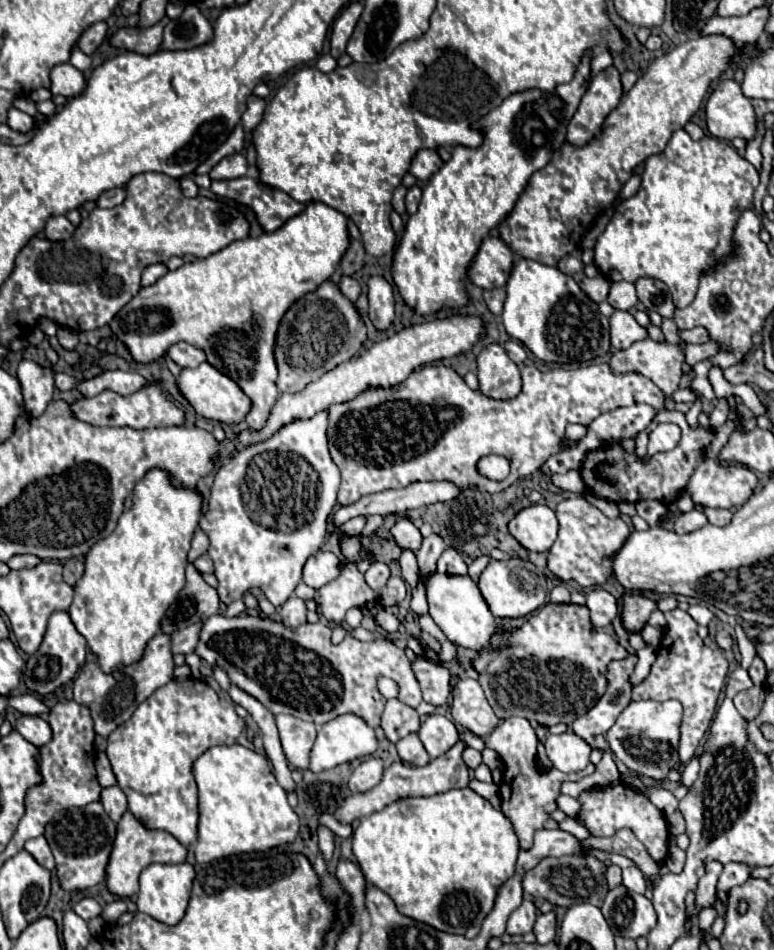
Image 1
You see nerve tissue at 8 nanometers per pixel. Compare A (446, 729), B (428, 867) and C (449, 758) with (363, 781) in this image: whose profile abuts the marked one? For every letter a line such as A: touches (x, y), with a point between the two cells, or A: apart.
A: apart
B: apart
C: touches (371, 787)

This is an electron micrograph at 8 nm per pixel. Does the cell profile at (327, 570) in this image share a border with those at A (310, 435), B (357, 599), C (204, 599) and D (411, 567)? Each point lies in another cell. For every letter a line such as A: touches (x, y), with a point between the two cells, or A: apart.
A: touches (306, 562)
B: touches (331, 579)
C: apart
D: apart

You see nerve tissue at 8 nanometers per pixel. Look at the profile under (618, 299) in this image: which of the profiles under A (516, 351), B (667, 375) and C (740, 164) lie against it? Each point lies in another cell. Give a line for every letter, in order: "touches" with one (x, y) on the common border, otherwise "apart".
A: apart
B: apart
C: touches (623, 280)

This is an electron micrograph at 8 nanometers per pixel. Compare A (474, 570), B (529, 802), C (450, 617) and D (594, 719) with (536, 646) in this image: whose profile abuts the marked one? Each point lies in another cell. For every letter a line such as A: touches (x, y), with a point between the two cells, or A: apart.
A: apart
B: touches (519, 716)
C: touches (490, 638)
D: touches (603, 691)

